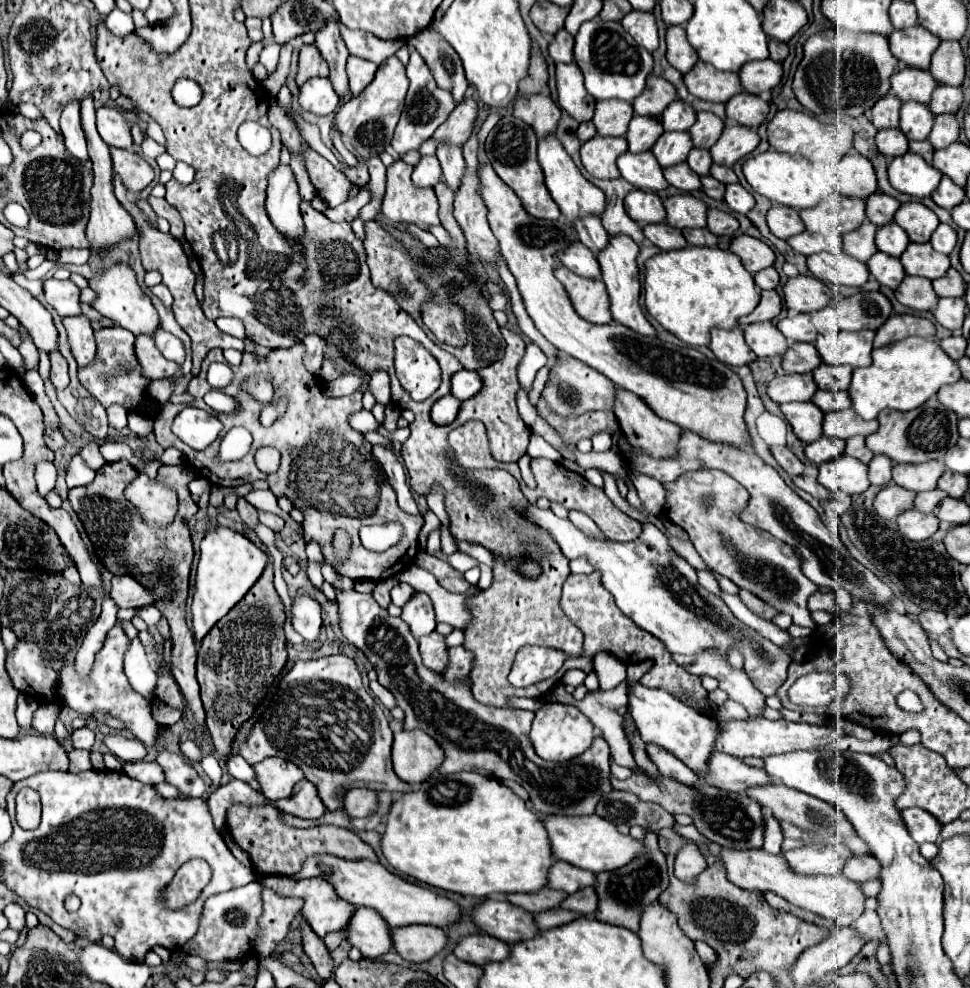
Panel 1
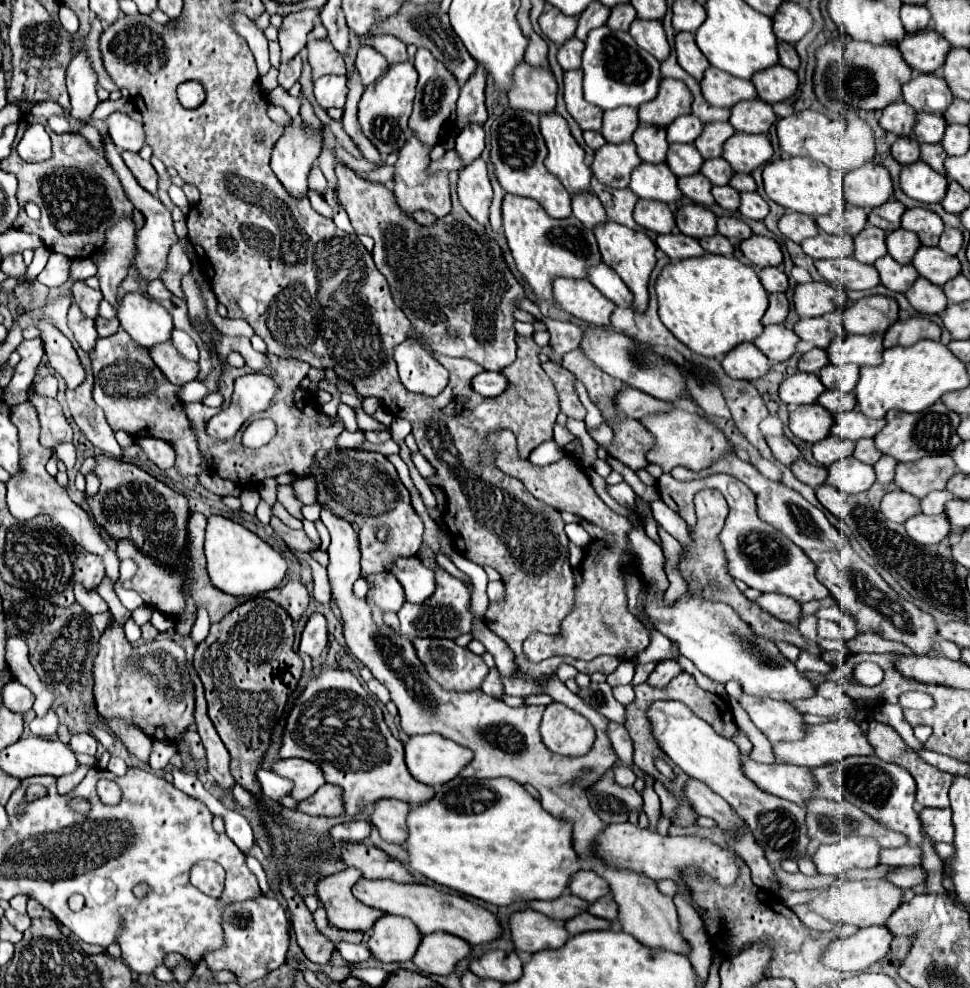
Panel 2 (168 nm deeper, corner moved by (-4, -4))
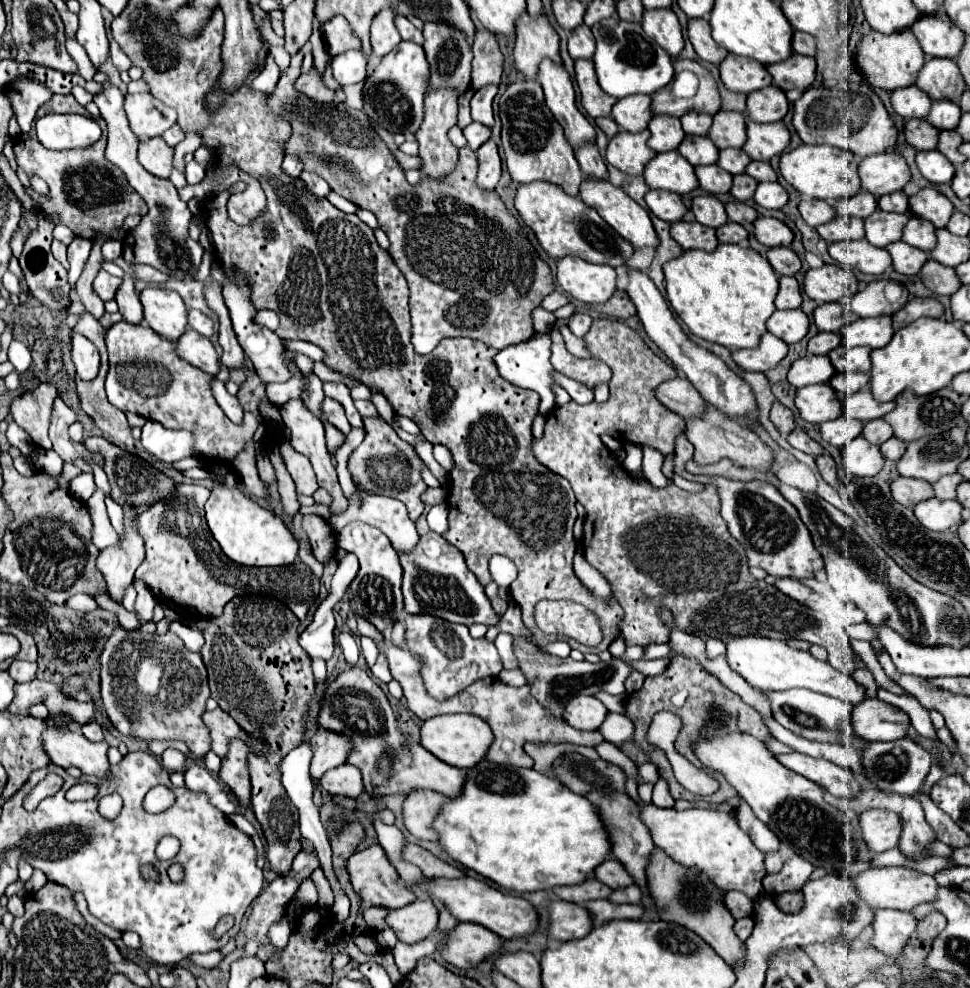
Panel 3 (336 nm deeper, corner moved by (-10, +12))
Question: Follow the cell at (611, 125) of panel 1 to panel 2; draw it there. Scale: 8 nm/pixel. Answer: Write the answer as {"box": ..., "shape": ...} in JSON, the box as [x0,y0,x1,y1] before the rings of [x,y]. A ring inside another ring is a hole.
{"box":[602,108,638,144],"shape":[[[616,108],[612,112],[604,112],[602,120],[602,136],[606,142],[622,144],[628,142],[638,128],[638,108]]]}

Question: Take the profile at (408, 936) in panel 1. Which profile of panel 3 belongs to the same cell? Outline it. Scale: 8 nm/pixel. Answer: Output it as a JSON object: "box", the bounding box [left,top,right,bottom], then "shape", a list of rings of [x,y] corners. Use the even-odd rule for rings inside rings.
{"box":[440,922,502,968],"shape":[[[462,922],[442,942],[440,954],[456,968],[474,968],[488,956],[500,952],[502,938],[480,924]]]}

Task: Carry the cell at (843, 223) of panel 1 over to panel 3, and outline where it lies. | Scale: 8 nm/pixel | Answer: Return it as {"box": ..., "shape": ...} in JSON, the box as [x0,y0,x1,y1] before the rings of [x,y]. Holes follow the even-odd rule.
{"box":[834,192,878,220],"shape":[[[858,192],[846,200],[836,202],[834,206],[842,216],[856,216],[864,220],[878,208],[878,200],[870,192]]]}

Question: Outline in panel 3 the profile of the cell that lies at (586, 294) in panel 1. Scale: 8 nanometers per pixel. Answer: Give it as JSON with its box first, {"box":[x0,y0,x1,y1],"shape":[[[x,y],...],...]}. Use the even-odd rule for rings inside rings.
{"box":[556,256,616,304],"shape":[[[566,256],[556,260],[556,282],[564,292],[584,304],[602,304],[616,290],[616,270]]]}

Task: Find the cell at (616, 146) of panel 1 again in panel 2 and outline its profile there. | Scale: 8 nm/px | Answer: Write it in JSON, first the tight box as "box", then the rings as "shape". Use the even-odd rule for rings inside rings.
{"box":[590,142,642,188],"shape":[[[634,142],[604,144],[596,150],[590,170],[598,178],[598,182],[612,188],[626,188],[630,182],[630,172],[640,162],[642,160],[636,154]]]}

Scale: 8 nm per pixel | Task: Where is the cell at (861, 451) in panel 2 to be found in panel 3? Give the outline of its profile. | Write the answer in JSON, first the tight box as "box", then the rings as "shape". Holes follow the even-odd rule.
{"box":[862,418,892,446],"shape":[[[878,418],[878,420],[872,420],[872,422],[866,422],[866,424],[864,424],[862,436],[864,436],[868,442],[880,446],[880,444],[884,444],[888,438],[892,438],[892,428],[890,428],[890,424],[888,424],[886,420]]]}

